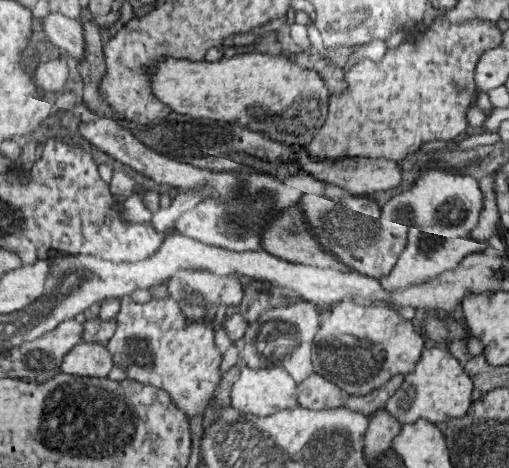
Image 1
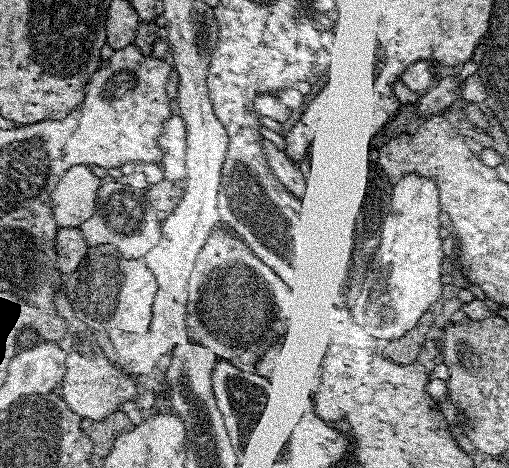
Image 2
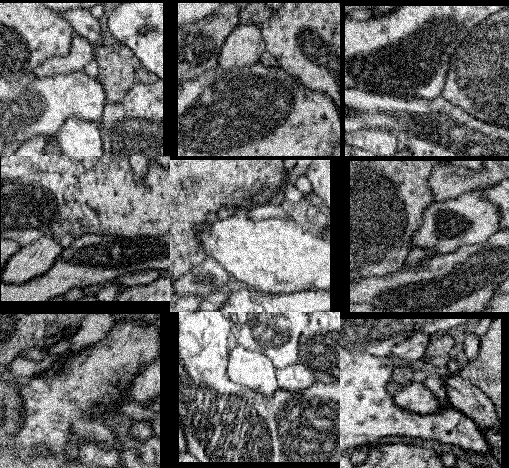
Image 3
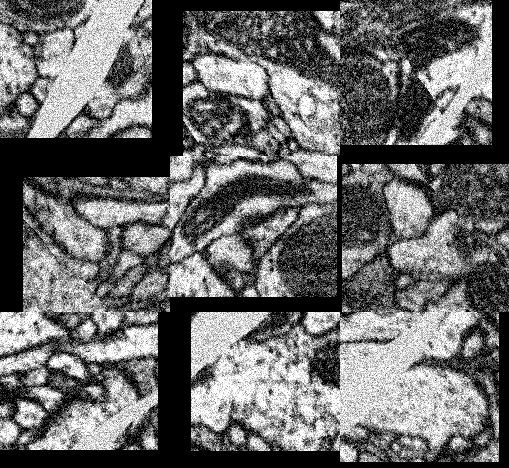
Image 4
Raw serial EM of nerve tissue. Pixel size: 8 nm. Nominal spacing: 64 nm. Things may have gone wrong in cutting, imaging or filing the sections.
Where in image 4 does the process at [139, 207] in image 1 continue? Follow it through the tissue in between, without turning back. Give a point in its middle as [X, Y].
[237, 437]

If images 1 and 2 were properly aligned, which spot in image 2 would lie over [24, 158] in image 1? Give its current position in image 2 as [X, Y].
[316, 12]

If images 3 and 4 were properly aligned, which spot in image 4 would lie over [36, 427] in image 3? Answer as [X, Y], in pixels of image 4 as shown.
[126, 370]

